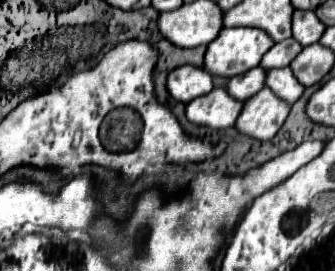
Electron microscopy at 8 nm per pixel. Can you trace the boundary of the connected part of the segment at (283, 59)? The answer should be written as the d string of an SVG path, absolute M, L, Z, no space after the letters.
M294 38L282 40L282 42L274 44L274 48L270 48L270 52L266 52L260 66L266 70L268 68L286 68L300 52L302 52L302 44L298 44Z

